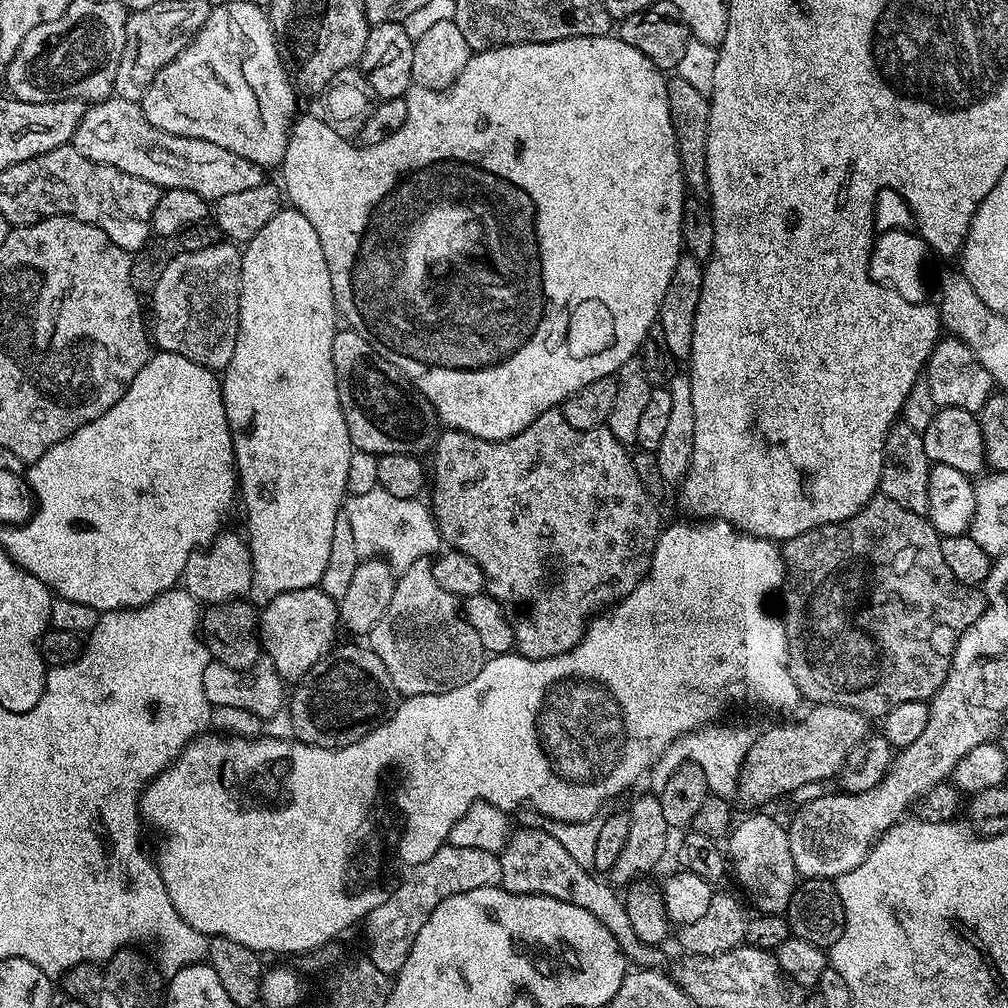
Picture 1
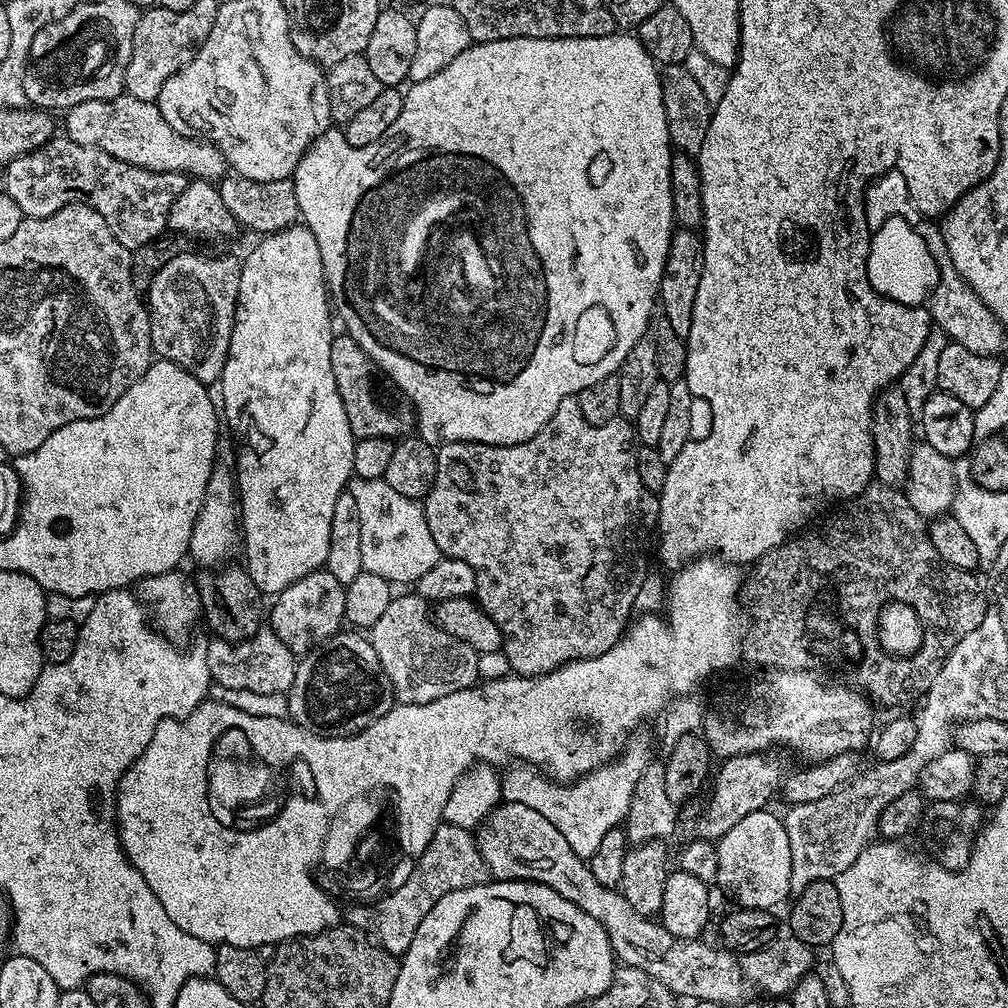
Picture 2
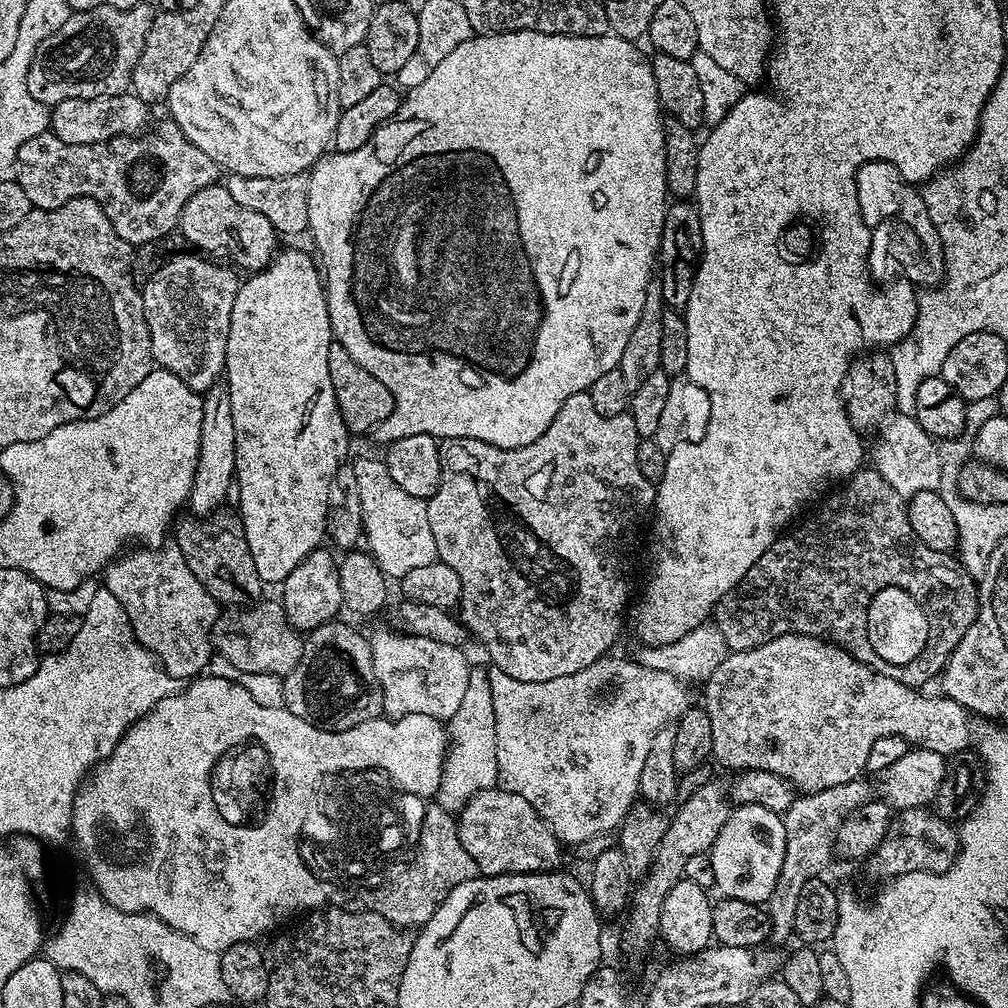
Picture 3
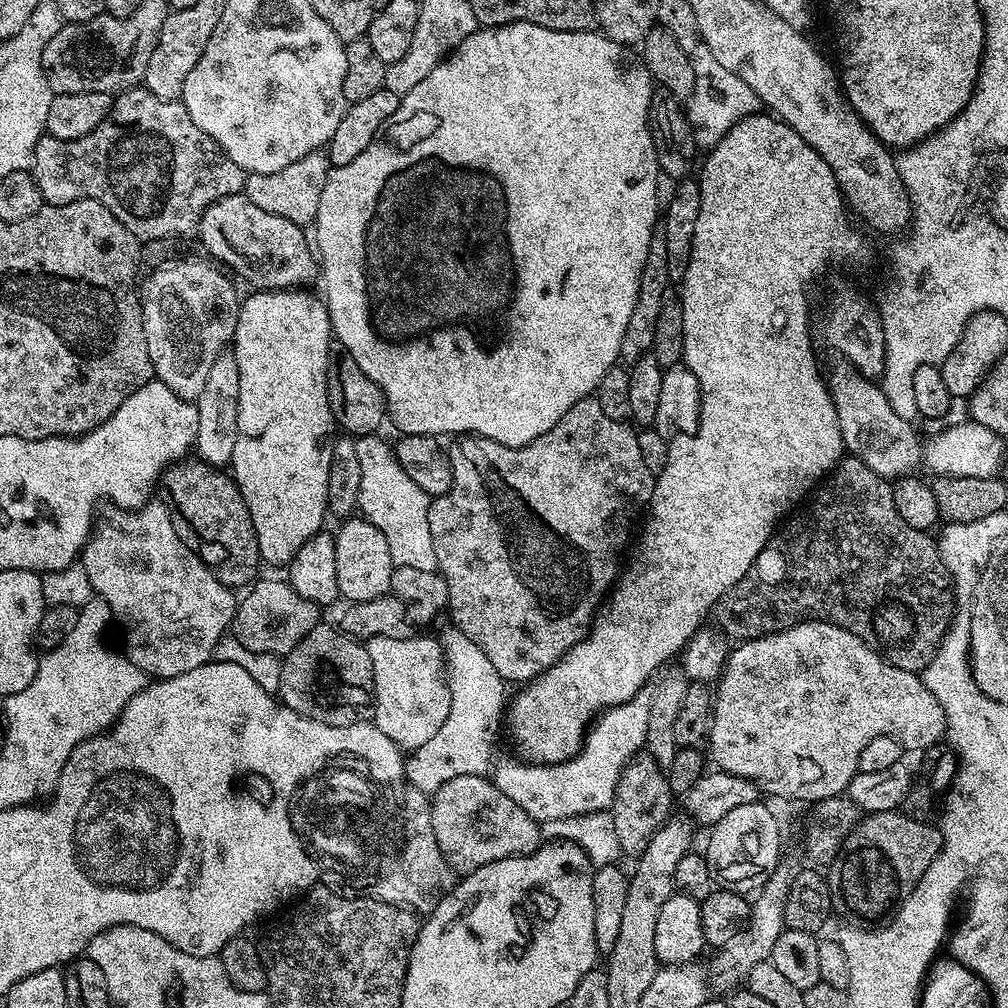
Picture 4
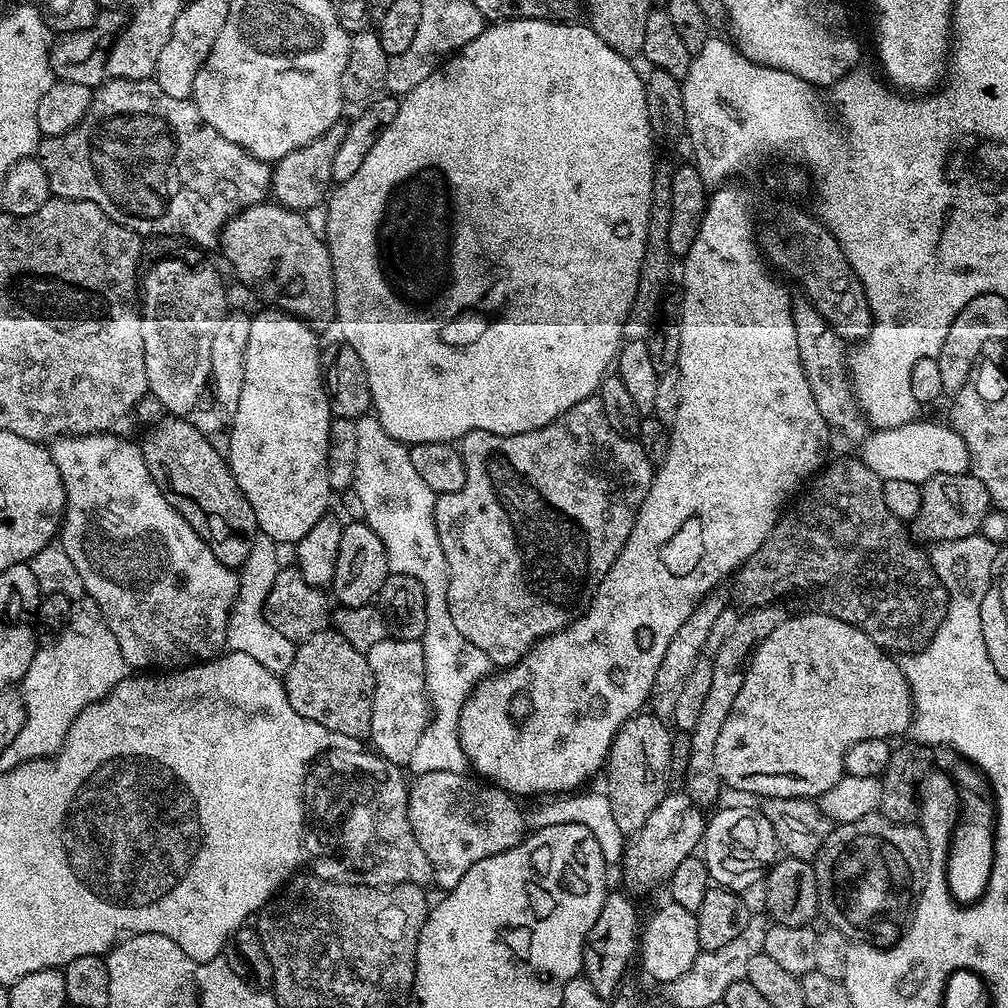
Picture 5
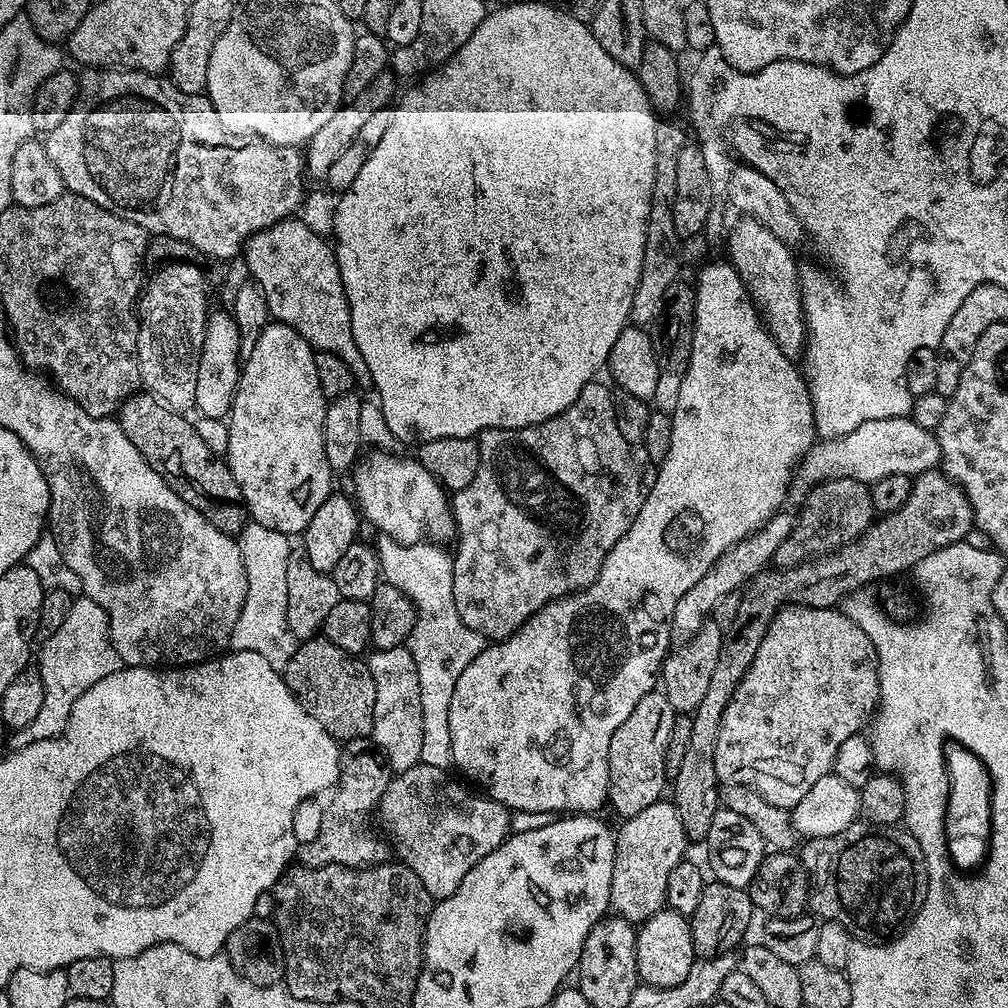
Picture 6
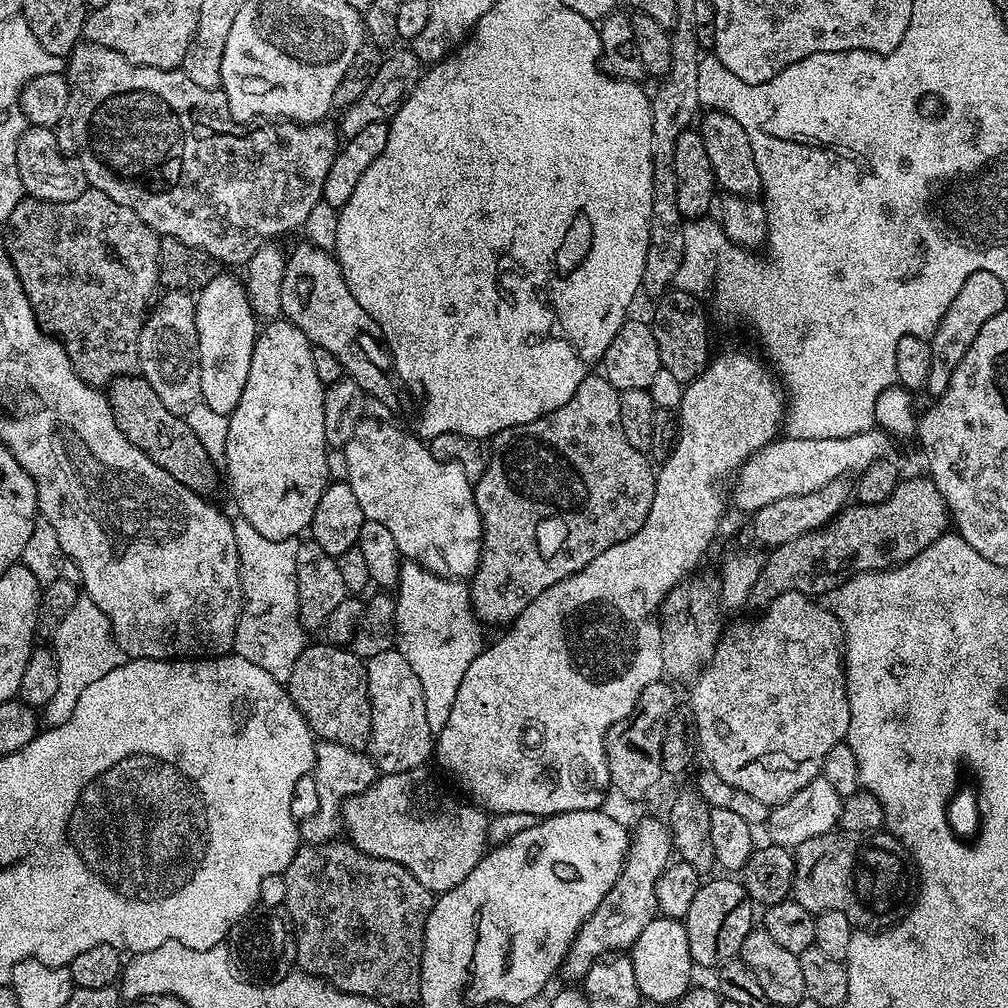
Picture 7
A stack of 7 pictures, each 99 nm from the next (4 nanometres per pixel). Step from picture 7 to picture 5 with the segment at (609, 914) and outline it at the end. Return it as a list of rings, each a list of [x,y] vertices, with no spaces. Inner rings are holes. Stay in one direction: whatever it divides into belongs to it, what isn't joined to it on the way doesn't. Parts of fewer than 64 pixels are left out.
[[[669,791],[668,795],[654,806],[654,814],[646,818],[646,826],[638,830],[624,846],[623,887],[629,893],[648,892],[651,888],[667,885],[674,869],[683,862],[687,856],[693,855],[701,847],[706,827],[706,812],[700,805],[689,798],[688,793]]]

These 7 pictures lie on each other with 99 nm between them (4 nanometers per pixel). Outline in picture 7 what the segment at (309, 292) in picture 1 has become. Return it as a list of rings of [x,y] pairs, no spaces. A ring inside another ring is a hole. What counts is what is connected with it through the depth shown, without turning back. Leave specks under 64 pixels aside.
[[[283,318],[267,321],[259,329],[254,342],[250,374],[247,375],[238,406],[228,416],[223,467],[228,468],[228,484],[232,487],[232,496],[240,511],[237,513],[267,540],[299,537],[299,532],[311,525],[314,510],[318,510],[318,502],[330,483],[330,449],[326,442],[326,426],[322,422],[326,385],[314,371],[312,349],[312,343],[306,334],[302,334],[302,330],[298,330],[298,326]]]

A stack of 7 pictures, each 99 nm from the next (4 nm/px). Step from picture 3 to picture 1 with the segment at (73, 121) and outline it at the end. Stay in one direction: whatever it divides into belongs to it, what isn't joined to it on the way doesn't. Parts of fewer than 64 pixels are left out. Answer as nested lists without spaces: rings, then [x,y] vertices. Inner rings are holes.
[[[115,94],[86,108],[70,144],[90,162],[114,166],[126,174],[134,174],[134,178],[154,182],[161,190],[190,190],[209,202],[226,198],[226,194],[250,190],[266,180],[265,169],[242,158],[242,154],[234,154],[234,150],[214,146],[214,142],[202,138],[186,138],[158,130],[158,126],[146,122],[146,114],[137,101]]]

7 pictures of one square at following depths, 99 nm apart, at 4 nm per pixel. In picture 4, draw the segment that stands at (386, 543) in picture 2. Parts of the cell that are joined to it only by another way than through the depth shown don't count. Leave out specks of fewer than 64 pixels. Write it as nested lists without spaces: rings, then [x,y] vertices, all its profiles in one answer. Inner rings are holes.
[[[379,435],[361,436],[356,440],[358,462],[362,465],[362,490],[359,511],[382,534],[390,546],[390,558],[397,568],[415,566],[418,570],[437,571],[434,541],[430,539],[428,505],[430,497],[402,470],[391,443],[379,440]]]

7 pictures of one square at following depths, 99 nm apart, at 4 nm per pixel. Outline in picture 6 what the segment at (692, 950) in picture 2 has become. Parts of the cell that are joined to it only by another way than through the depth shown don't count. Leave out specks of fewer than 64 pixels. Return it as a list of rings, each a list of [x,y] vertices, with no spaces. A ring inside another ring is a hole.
[[[421,763],[405,772],[397,772],[389,779],[388,789],[380,799],[378,809],[378,817],[384,823],[383,831],[390,837],[395,851],[396,848],[400,851],[399,859],[410,870],[414,870],[414,874],[418,874],[418,882],[426,886],[433,901],[445,900],[450,894],[454,894],[454,890],[458,890],[462,883],[462,878],[466,878],[466,874],[470,874],[470,870],[478,866],[478,862],[482,862],[482,858],[486,858],[490,850],[498,850],[498,846],[502,846],[502,842],[508,839],[512,826],[512,812],[502,806],[502,802],[487,794],[468,792],[467,783],[459,779],[451,780],[448,775],[445,769]]]

